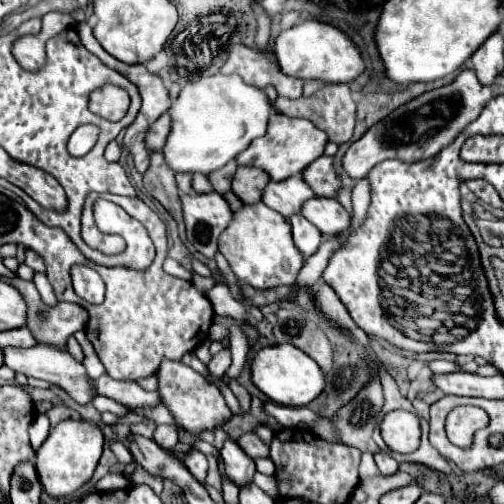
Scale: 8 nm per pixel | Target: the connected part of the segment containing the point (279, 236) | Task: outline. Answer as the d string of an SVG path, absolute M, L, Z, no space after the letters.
M263 202L245 204L235 214L231 224L221 236L221 254L227 258L231 270L239 280L253 288L275 288L281 284L293 284L305 258L293 244L289 222L279 212L267 208Z

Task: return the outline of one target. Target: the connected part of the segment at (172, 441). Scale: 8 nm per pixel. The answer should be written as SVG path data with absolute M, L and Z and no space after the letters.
M173 424L157 426L157 430L155 430L155 434L153 434L153 440L155 440L163 450L171 450L171 448L177 444L177 426L173 426Z

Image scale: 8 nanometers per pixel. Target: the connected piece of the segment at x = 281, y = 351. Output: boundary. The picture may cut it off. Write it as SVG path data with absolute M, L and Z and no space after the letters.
M277 344L277 346L265 346L255 352L251 360L251 380L269 400L277 404L307 406L323 390L325 374L321 372L315 360L311 360L293 344Z

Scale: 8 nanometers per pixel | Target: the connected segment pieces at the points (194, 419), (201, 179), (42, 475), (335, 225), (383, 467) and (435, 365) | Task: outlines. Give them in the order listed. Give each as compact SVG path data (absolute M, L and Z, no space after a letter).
M165 360L161 364L161 368L157 370L157 376L159 376L159 384L157 384L159 398L167 406L171 416L175 418L175 424L179 428L183 428L185 432L199 434L203 430L213 430L213 428L219 428L225 422L229 422L229 418L233 416L231 408L227 406L219 388L209 384L201 374L187 368L185 364Z
M195 174L195 176L193 176L193 190L195 190L197 194L209 194L209 192L213 192L207 176L203 176L203 174Z
M85 420L59 422L55 428L51 428L47 440L35 454L35 468L43 490L53 498L75 494L85 482L91 480L99 464L101 452L103 452L103 434L95 424Z
M311 198L303 204L301 214L317 226L325 238L341 234L351 224L351 214L335 198Z
M377 452L375 454L375 464L377 464L381 474L393 474L397 470L397 466L399 466L387 452Z
M433 360L433 362L429 362L429 368L431 368L435 374L447 374L447 372L459 370L459 366L457 366L455 362L447 362L447 360Z

